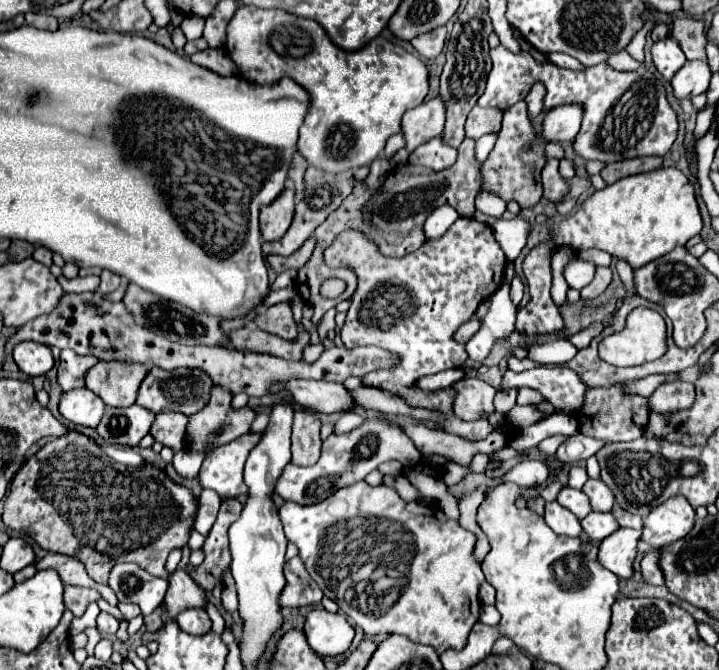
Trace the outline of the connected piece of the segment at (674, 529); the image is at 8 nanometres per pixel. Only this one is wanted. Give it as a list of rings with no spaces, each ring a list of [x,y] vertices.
[[[670,497],[666,503],[658,505],[644,521],[642,541],[654,549],[666,547],[690,533],[694,527],[694,509],[686,497]]]

